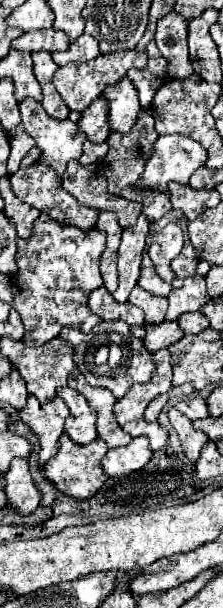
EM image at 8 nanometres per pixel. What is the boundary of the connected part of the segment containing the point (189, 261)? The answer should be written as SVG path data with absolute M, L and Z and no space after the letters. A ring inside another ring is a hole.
M188 231L184 233L185 243L180 256L171 261L171 268L179 279L192 277L196 274L197 264L199 262L196 255L194 256L194 248L191 245Z

